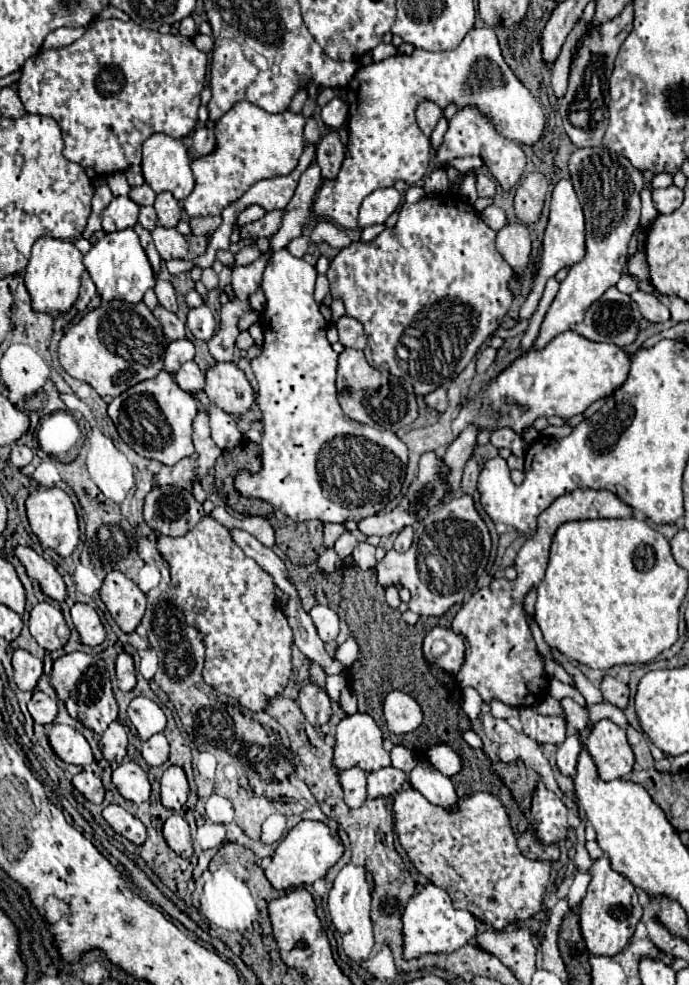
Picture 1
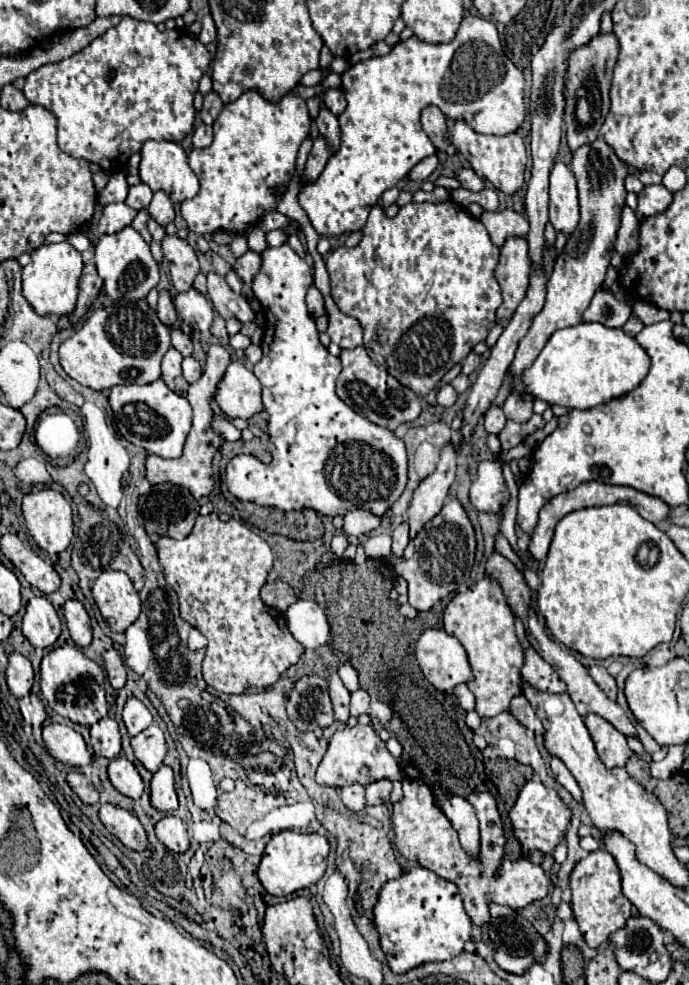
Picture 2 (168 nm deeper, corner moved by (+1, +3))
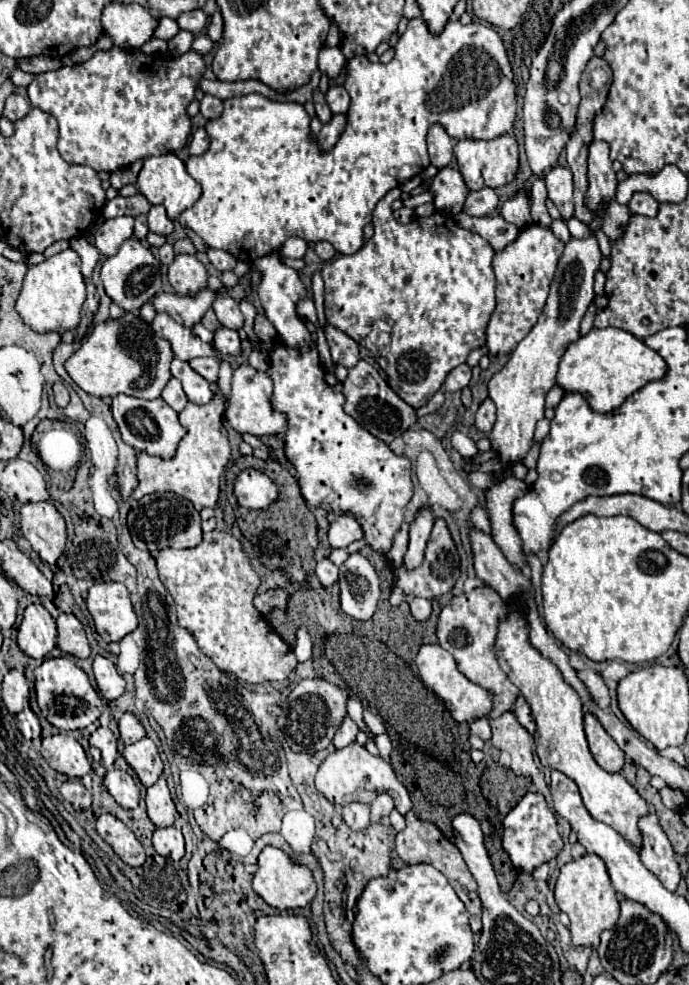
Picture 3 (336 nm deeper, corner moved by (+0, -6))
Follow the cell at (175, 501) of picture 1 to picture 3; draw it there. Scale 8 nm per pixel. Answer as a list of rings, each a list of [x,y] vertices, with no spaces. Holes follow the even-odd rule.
[[[172,491],[152,493],[142,497],[136,503],[136,507],[132,507],[128,513],[128,529],[134,545],[138,547],[138,541],[142,541],[152,555],[156,555],[156,551],[162,551],[166,547],[174,547],[174,549],[196,547],[202,541],[200,513],[194,509],[194,505],[188,499]]]

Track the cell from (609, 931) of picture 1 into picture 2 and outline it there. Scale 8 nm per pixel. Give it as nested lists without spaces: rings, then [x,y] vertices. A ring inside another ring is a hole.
[[[595,850],[587,858],[579,860],[571,872],[571,908],[575,914],[575,920],[579,924],[579,930],[585,938],[585,942],[591,948],[599,948],[609,942],[609,934],[613,930],[621,930],[625,922],[631,918],[633,904],[625,898],[621,890],[621,874],[617,870],[615,858],[607,850]]]

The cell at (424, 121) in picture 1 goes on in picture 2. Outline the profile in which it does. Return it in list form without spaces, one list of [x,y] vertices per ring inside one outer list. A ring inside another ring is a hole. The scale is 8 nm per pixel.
[[[425,106],[421,112],[421,126],[435,144],[437,150],[445,150],[449,156],[455,154],[453,144],[445,138],[447,136],[447,120],[445,114],[437,106]]]

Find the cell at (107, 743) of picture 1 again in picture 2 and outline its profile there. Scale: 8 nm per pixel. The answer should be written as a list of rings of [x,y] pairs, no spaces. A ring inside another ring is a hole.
[[[103,718],[91,726],[91,746],[97,756],[115,758],[121,752],[119,724],[113,718]]]

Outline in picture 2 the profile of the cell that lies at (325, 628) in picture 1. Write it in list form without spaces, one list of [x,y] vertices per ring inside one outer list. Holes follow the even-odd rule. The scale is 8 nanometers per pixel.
[[[299,598],[295,604],[287,608],[285,620],[289,632],[305,648],[317,648],[321,644],[327,644],[331,638],[331,626],[325,608],[319,606],[315,600]]]

